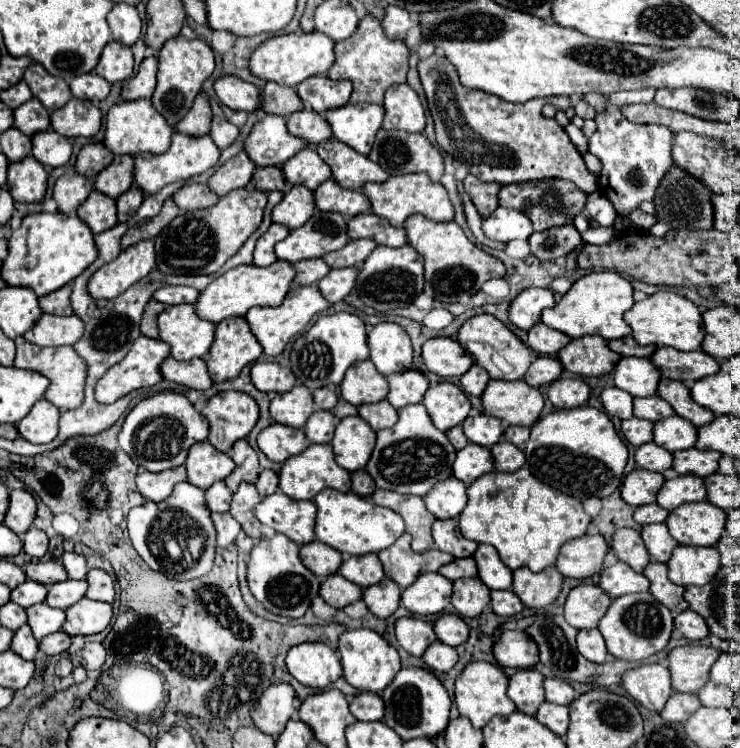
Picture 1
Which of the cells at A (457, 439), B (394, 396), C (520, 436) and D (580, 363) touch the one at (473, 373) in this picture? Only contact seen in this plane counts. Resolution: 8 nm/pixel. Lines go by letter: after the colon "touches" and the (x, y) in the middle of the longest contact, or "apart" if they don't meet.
A: apart
B: apart
C: apart
D: apart

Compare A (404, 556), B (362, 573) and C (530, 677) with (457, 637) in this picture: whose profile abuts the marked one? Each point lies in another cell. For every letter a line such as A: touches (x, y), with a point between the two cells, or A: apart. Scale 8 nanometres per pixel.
A: apart
B: apart
C: apart

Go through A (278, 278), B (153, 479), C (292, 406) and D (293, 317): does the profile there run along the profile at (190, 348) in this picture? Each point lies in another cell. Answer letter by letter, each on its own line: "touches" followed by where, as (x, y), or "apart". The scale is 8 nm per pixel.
A: touches (203, 317)
B: apart
C: apart
D: apart

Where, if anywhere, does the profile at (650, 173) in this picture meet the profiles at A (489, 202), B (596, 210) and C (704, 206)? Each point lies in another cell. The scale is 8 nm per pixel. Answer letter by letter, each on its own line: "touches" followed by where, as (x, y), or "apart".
A: apart
B: touches (609, 200)
C: touches (660, 180)

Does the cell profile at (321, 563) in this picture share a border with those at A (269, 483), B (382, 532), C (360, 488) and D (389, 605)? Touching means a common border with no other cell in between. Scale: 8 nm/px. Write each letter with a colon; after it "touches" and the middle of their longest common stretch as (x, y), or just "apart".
A: apart
B: touches (330, 546)
C: apart
D: apart

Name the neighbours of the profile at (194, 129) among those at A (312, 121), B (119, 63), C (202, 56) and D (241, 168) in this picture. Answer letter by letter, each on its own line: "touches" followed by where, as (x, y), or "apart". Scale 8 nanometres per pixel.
A: apart
B: apart
C: touches (189, 109)
D: apart

